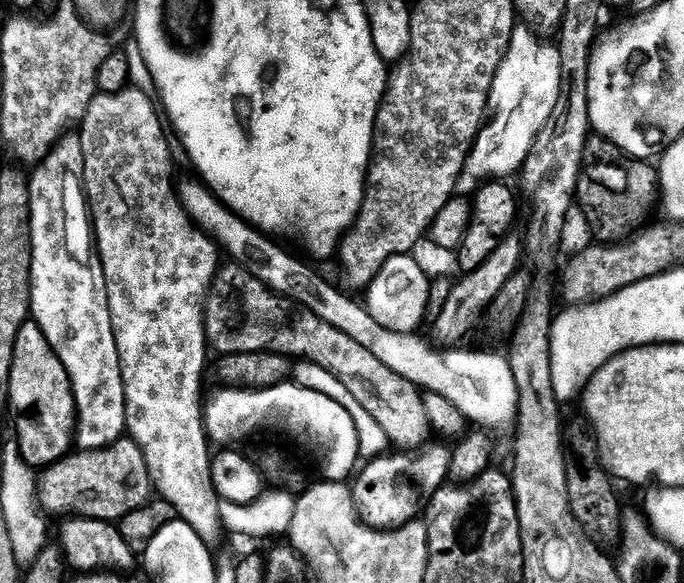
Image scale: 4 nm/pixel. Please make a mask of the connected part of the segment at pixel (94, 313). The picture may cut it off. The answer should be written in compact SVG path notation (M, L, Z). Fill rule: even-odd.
M87 199L81 204L76 204L76 200L72 200L72 204L60 204L60 200L56 200L56 204L52 204L52 208L40 208L40 204L36 204L36 222L32 225L32 311L30 316L42 330L46 342L50 342L54 354L62 362L62 366L70 378L72 397L76 400L79 427L82 428L86 424L105 426L108 424L108 420L112 420L112 424L116 424L116 416L120 416L120 394L124 391L124 379L120 373L120 355L116 345L116 335L112 329L112 315L108 309L108 287L104 281L104 270L98 266L97 257L94 255L94 229Z

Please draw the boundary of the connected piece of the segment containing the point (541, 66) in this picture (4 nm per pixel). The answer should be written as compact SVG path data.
M518 26L512 33L512 40L508 45L507 54L497 72L493 84L492 106L496 116L481 129L476 137L476 142L465 160L465 175L470 176L475 182L483 180L500 180L513 172L517 173L527 156L535 138L551 123L551 116L557 106L560 106L560 86L562 78L562 54L557 45L541 42L529 29Z

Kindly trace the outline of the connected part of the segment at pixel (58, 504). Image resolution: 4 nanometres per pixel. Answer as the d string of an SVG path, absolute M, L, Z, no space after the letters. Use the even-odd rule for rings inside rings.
M121 438L116 443L109 444L104 448L73 451L64 459L49 464L39 473L39 476L38 504L44 512L45 510L48 512L72 512L68 514L90 520L120 521L126 514L130 514L135 508L139 508L141 504L145 503L144 491L149 491L150 488L144 451L131 438Z

